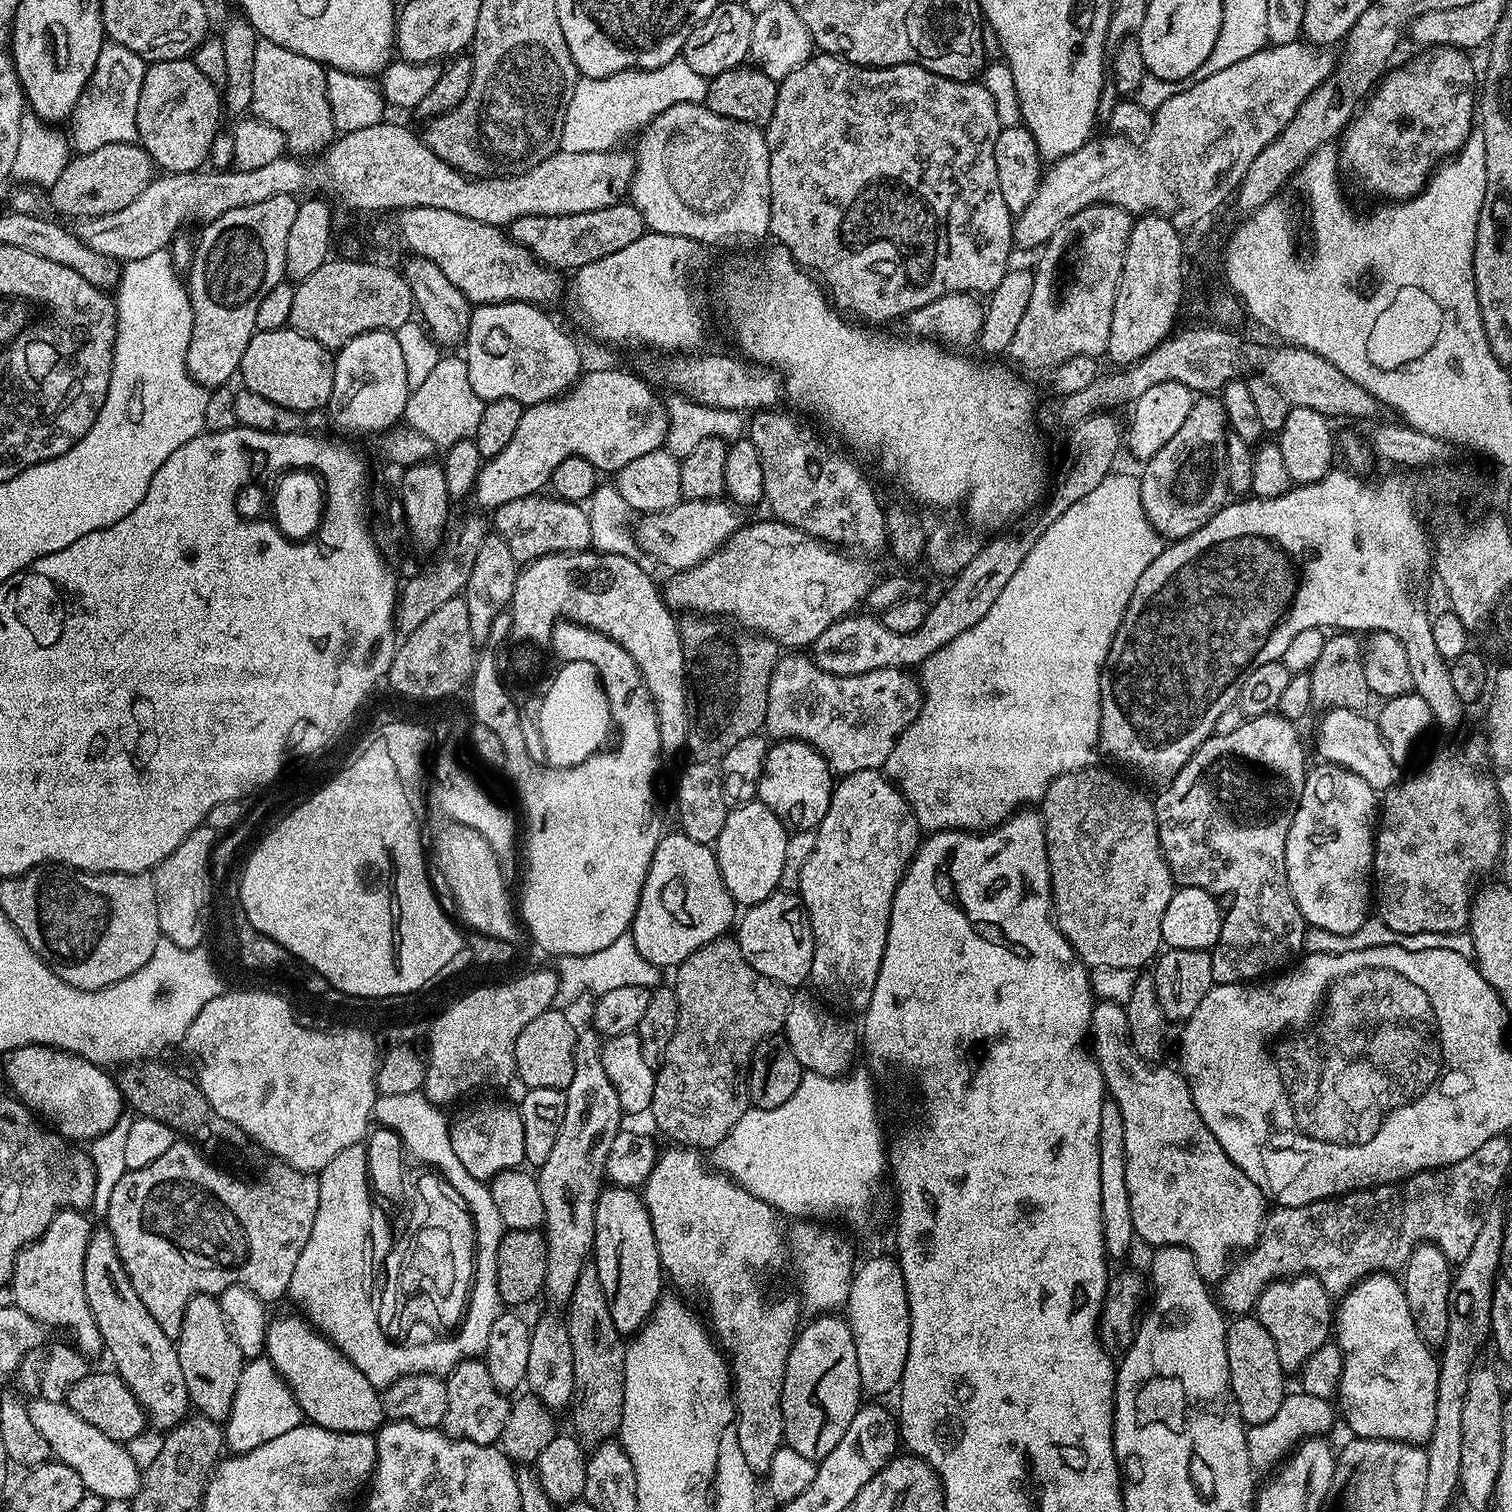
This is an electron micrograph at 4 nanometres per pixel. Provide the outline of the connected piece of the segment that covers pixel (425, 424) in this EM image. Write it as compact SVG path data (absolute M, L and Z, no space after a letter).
M442 356L422 385L409 393L402 417L407 427L425 434L438 448L447 448L454 442L475 437L485 405L470 385L467 361L454 356Z

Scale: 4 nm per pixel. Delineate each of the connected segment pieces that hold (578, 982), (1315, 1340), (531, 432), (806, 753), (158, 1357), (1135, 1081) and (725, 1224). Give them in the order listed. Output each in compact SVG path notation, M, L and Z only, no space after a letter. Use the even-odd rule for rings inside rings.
M630 934L614 938L606 950L598 950L594 954L559 957L558 964L560 988L556 991L556 999L561 1005L580 1000L587 992L589 997L595 998L610 990L618 990L618 986L642 986L651 990L661 983L661 968L646 962L646 958L638 954L638 946L634 946L634 938Z
M1307 1274L1265 1284L1254 1315L1266 1330L1270 1330L1270 1338L1274 1338L1274 1347L1278 1349L1278 1362L1282 1362L1286 1374L1299 1373L1310 1354L1329 1343L1334 1332L1333 1297L1328 1295L1318 1278Z
M600 368L597 372L585 371L580 379L564 393L563 396L547 400L541 404L529 404L524 409L522 414L522 422L518 422L518 430L514 430L514 438L510 438L510 442L506 446L506 450L502 450L502 454L498 454L492 460L486 460L481 463L480 473L476 479L476 486L474 489L474 497L481 504L479 506L484 510L494 510L498 506L502 506L506 502L514 502L514 498L526 498L527 496L537 495L541 490L549 487L552 475L555 468L571 456L578 458L586 458L586 462L590 462L601 473L609 472L615 474L619 472L622 466L626 466L626 462L634 462L634 458L642 458L642 454L650 454L654 450L664 448L668 438L668 412L664 408L664 400L661 397L656 397L656 392L643 380L640 376L635 376L632 372L623 372L620 368Z
M777 740L766 754L758 799L785 828L810 832L819 828L822 818L826 818L833 787L834 773L818 750L810 747L805 740Z
M106 1226L93 1227L90 1234L84 1263L84 1289L86 1290L86 1302L90 1306L90 1314L98 1326L100 1337L104 1340L104 1348L112 1355L112 1360L116 1363L114 1371L122 1378L122 1382L126 1382L134 1398L138 1398L151 1427L156 1430L171 1430L181 1424L190 1415L190 1401L186 1390L186 1378L182 1378L182 1365L178 1362L173 1337L168 1336L166 1330L162 1330L162 1326L154 1322L150 1310L142 1306L142 1298L138 1298L126 1274L122 1266L122 1258L118 1254L118 1246L114 1246L114 1238Z
M1100 1000L1093 1003L1088 1031L1091 1033L1090 1051L1096 1057L1096 1064L1104 1076L1104 1087L1107 1095L1115 1100L1118 1110L1122 1110L1122 1130L1126 1138L1126 1190L1130 1198L1130 1214L1134 1222L1136 1236L1139 1239L1144 1239L1146 1243L1152 1244L1151 1247L1153 1249L1158 1249L1162 1246L1182 1246L1186 1250L1190 1250L1190 1254L1194 1254L1194 1262L1198 1266L1200 1277L1205 1282L1219 1282L1230 1267L1230 1261L1233 1259L1232 1251L1235 1248L1244 1248L1240 1250L1251 1249L1257 1238L1260 1237L1260 1228L1264 1224L1266 1215L1266 1207L1264 1208L1266 1197L1264 1192L1258 1190L1258 1186L1254 1186L1254 1182L1250 1182L1250 1178L1246 1178L1246 1174L1242 1174L1240 1167L1228 1157L1226 1150L1222 1150L1222 1146L1218 1146L1218 1138L1214 1138L1214 1134L1210 1134L1210 1126L1206 1126L1206 1122L1202 1122L1202 1114L1198 1114L1198 1110L1194 1106L1192 1091L1183 1075L1175 1067L1172 1067L1173 1069L1160 1068L1164 1066L1142 1059L1132 1049L1131 1044L1128 1043L1128 1023L1126 1022L1126 1010L1123 1004L1116 1004L1108 1000Z
M668 1146L668 1148L659 1153L656 1158L656 1165L652 1173L648 1175L648 1181L642 1186L642 1195L644 1197L644 1205L650 1214L650 1222L654 1226L654 1242L658 1246L658 1254L660 1255L660 1267L665 1273L672 1275L672 1280L680 1288L700 1288L700 1292L704 1295L704 1300L708 1303L707 1323L710 1325L711 1331L714 1333L715 1339L718 1341L719 1347L725 1353L730 1354L730 1371L732 1373L732 1401L736 1404L736 1429L738 1430L738 1447L742 1449L742 1458L746 1458L746 1466L750 1466L752 1473L758 1478L767 1477L770 1470L770 1462L774 1462L774 1454L778 1454L778 1450L784 1444L784 1423L782 1422L782 1378L786 1374L786 1358L790 1354L792 1344L796 1341L796 1333L800 1320L800 1308L792 1300L787 1300L784 1296L776 1296L771 1300L770 1297L764 1296L764 1292L760 1289L760 1280L756 1277L756 1272L768 1272L783 1256L786 1256L786 1236L780 1233L781 1213L777 1212L771 1204L762 1202L762 1198L754 1198L754 1194L746 1191L741 1184L734 1183L729 1176L722 1172L716 1171L715 1167L710 1166L707 1159L704 1160L699 1151L695 1148L685 1148L683 1146ZM728 1312L732 1312L732 1316L736 1321L731 1324L728 1321Z

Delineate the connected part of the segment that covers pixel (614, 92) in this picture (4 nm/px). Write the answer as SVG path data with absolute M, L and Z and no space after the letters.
M683 58L666 62L666 66L642 70L626 70L618 74L610 74L606 78L577 79L574 94L570 98L570 106L566 110L566 122L562 126L560 151L570 154L586 154L587 152L606 152L617 147L616 144L627 132L642 130L658 114L670 110L670 106L679 104L704 104L707 98L709 77L698 74Z

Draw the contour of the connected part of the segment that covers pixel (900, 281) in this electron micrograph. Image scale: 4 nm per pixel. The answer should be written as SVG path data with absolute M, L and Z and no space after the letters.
M813 54L809 56L806 63L798 66L790 74L786 74L784 80L779 81L777 90L777 102L774 104L773 116L768 120L764 140L768 143L768 153L770 154L770 226L768 227L771 239L776 239L781 249L791 252L792 259L796 261L801 269L807 270L823 287L830 297L831 303L835 305L841 313L855 318L860 322L867 322L872 326L880 326L883 320L892 320L895 316L907 317L910 312L917 312L922 306L934 302L938 298L950 295L952 292L970 292L973 294L991 294L1002 278L1009 272L1010 263L1008 255L1014 252L1012 242L1012 226L1014 223L1014 213L1006 206L1006 198L1002 198L1002 186L998 186L998 166L994 162L994 142L998 142L998 134L1002 127L1000 112L996 109L996 100L992 97L992 92L988 88L983 88L980 82L969 82L967 80L951 80L945 76L934 74L917 64L896 64L893 68L865 68L863 64L852 64L848 60L841 60L839 56L829 56L827 54Z

